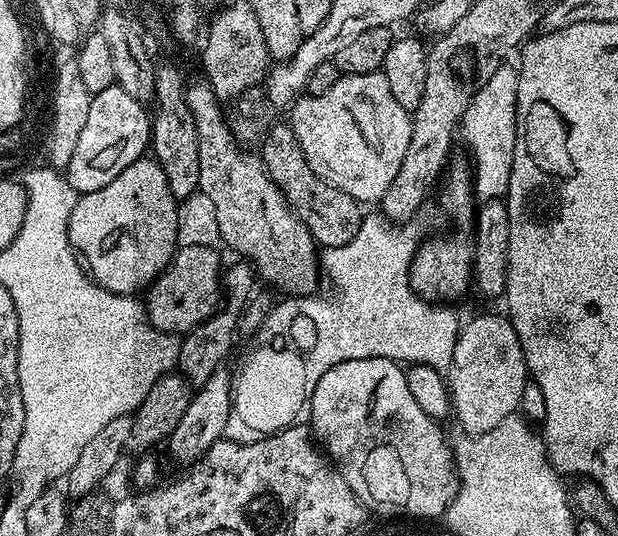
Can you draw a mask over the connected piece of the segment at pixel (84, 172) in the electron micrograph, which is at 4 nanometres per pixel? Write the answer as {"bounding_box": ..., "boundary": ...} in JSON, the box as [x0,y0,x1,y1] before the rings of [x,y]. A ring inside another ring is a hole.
{"bounding_box":[66,84,152,195],"boundary":[[[113,84],[102,92],[92,95],[90,112],[86,112],[86,124],[82,124],[82,136],[78,136],[78,145],[74,148],[74,156],[70,156],[70,164],[66,171],[68,182],[75,188],[77,195],[98,192],[98,188],[106,188],[122,168],[134,164],[134,160],[145,157],[152,137],[152,123],[145,103],[134,100],[134,96],[122,92],[122,88]]]}

